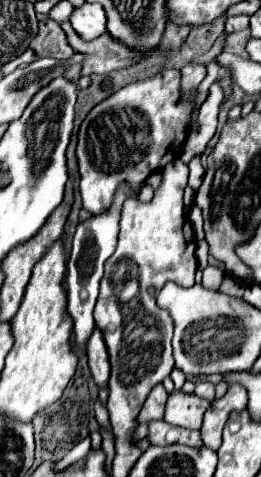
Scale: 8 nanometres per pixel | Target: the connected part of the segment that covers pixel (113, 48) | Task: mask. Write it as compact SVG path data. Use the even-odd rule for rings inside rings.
M69 21L61 23L61 29L67 35L69 45L73 47L73 51L83 53L83 65L81 65L81 75L105 75L111 73L115 69L123 69L129 65L137 65L139 55L131 49L127 49L121 43L115 43L115 39L111 39L107 33L93 39L93 41L83 41L71 27Z

